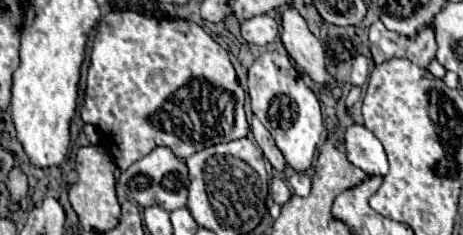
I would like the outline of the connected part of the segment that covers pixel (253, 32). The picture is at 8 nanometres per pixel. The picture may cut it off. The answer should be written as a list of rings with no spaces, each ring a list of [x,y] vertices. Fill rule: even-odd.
[[[253,16],[249,20],[241,22],[241,36],[249,42],[249,44],[259,44],[259,46],[267,46],[269,42],[275,40],[275,36],[279,34],[277,30],[277,22],[267,16]]]

